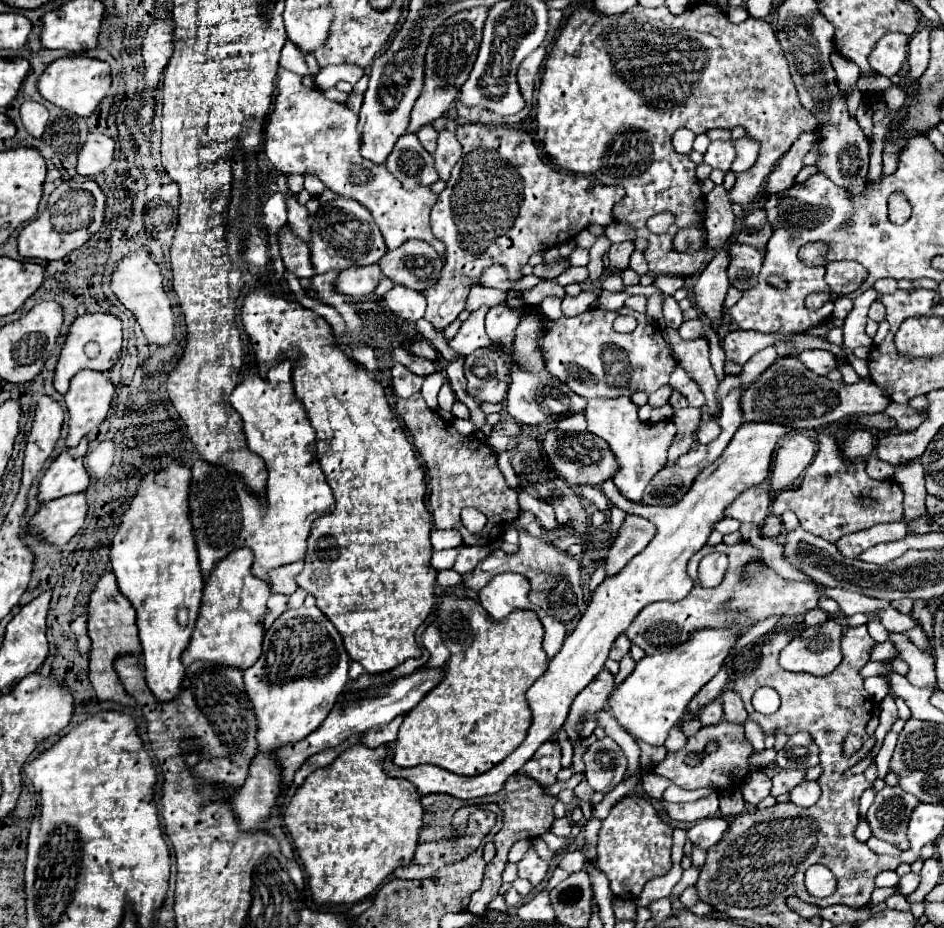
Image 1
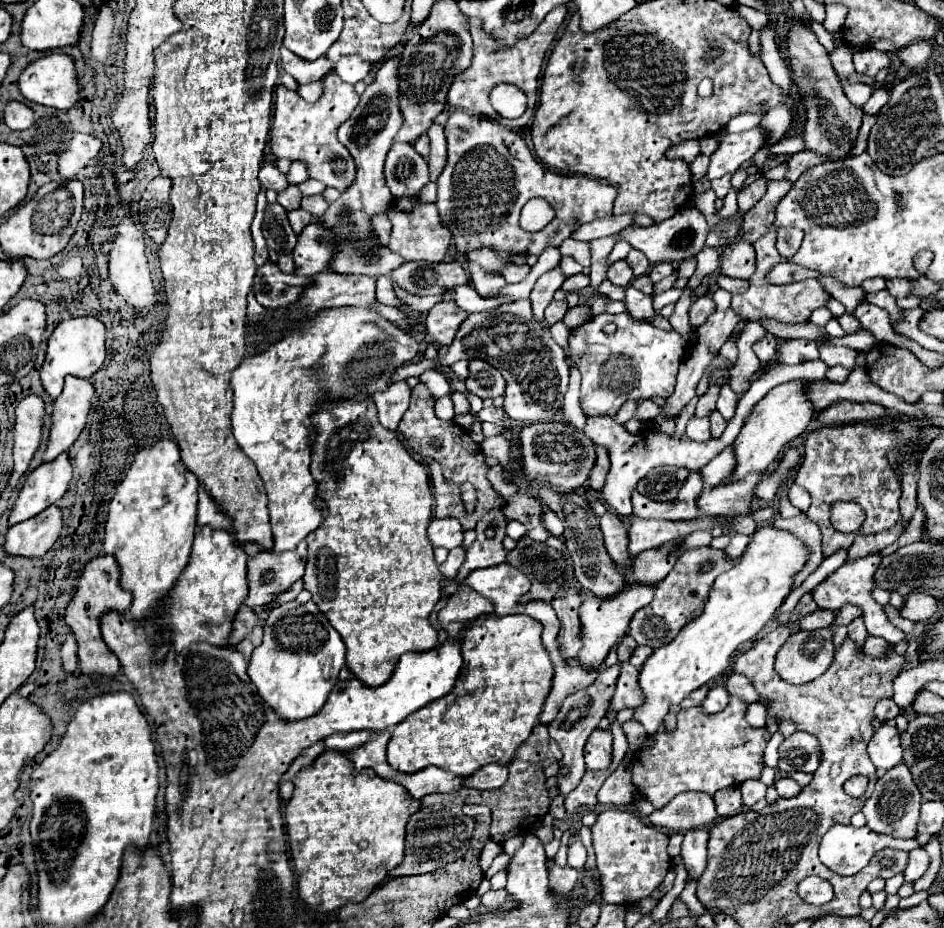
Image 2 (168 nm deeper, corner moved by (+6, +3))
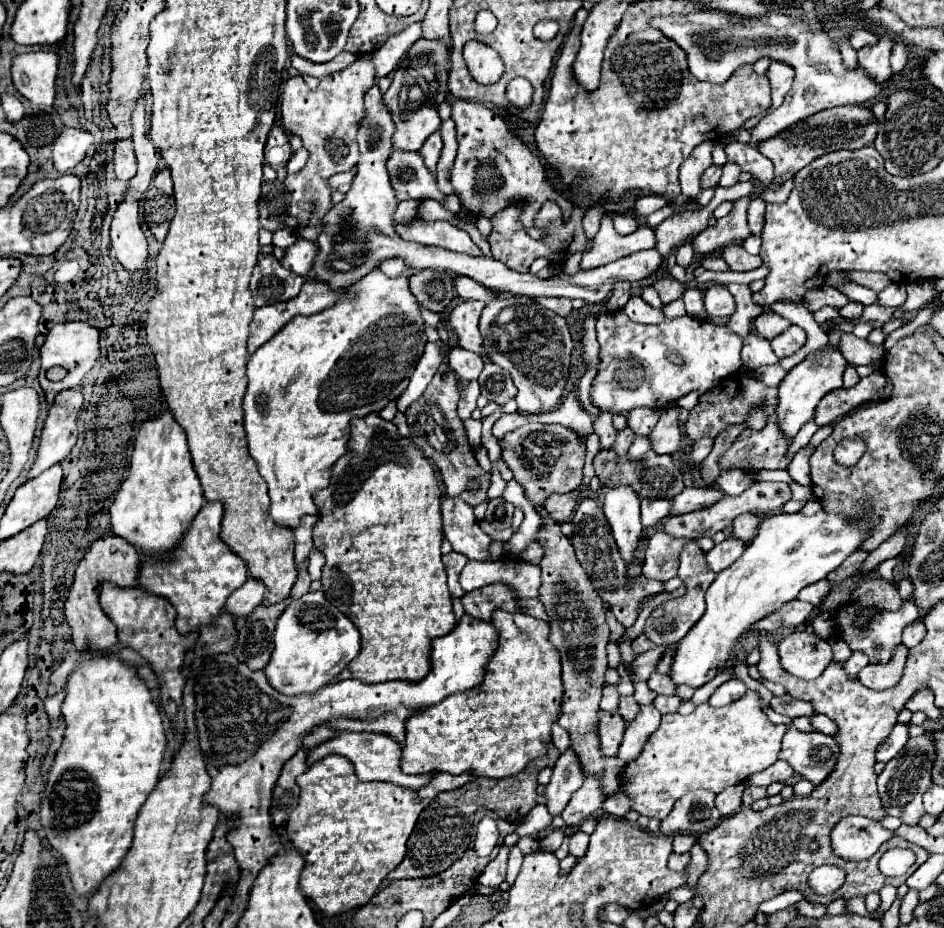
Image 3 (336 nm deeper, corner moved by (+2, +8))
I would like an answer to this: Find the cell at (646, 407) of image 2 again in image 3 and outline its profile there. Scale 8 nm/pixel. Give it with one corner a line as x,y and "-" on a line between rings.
647,407
633,409
627,415
629,427
635,431
635,435
649,435
651,429
655,427
657,419
659,419
659,409
647,409

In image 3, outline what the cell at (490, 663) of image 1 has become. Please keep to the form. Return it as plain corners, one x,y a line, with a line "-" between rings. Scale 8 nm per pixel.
493,611
493,619
491,619
493,627
497,629
497,649
495,653
491,655
489,663
487,663
487,669
485,669
485,675
483,675
483,683
473,687
473,689
467,689
463,693
457,693
457,695
449,695
447,699
443,699
443,703
437,703
435,707
427,707
427,711
419,711
415,715
411,715
407,719
407,727
405,727
405,741
403,741
403,747
401,747
401,769
403,773
409,773
409,775
423,775
423,773
429,773
429,771
445,771
445,773
451,773
451,775
461,775
465,771
473,773
475,777
491,777
491,779
503,779
503,777
511,777
511,775
517,775
519,771
525,769
525,765
541,755
547,753
547,741
551,741
551,723
559,717
559,699
563,695
563,685
561,685
561,655
559,651
551,645
549,641
549,623
547,621
541,621
541,619
535,619
531,615
525,615
525,613
507,613
507,611

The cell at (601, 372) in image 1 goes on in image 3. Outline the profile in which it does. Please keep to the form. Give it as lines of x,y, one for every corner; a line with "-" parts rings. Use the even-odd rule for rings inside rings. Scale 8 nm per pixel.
613,311
599,315
597,319
597,341
601,345
601,365
599,373
593,379
591,385
591,401
599,407
599,411
609,413
623,413
631,411
635,407
651,407
651,409
663,409
667,403
677,401
679,397
691,393
691,391
711,391
715,389
727,375
735,373
741,367
741,345
727,327
713,325
701,319
693,317
679,317
679,319
665,319
659,325
641,325
627,319
625,311
-
669,353
677,353
685,363
677,365
667,359

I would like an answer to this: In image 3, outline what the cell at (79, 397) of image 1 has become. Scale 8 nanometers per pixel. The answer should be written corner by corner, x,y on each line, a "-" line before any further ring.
65,389
55,397
45,419
35,465
31,467
27,479
41,475
45,469
61,463
71,453
77,441
77,419
81,409
83,393
79,389

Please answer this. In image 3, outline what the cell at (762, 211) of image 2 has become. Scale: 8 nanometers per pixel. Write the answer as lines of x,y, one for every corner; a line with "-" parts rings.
835,107
827,111
819,111
803,121
799,121
795,127
789,127
787,131
779,133
775,139
767,139
767,143
759,145
759,151
773,161
775,168
775,178
773,182
762,190
757,198
753,199
749,205
749,229
755,236
761,236
764,225
765,209
767,203
762,199
762,194
767,190
780,186
787,179
791,179
799,169
809,165
813,159
839,151
839,149
857,149
873,143
877,135
877,119
873,117
871,109
867,107

